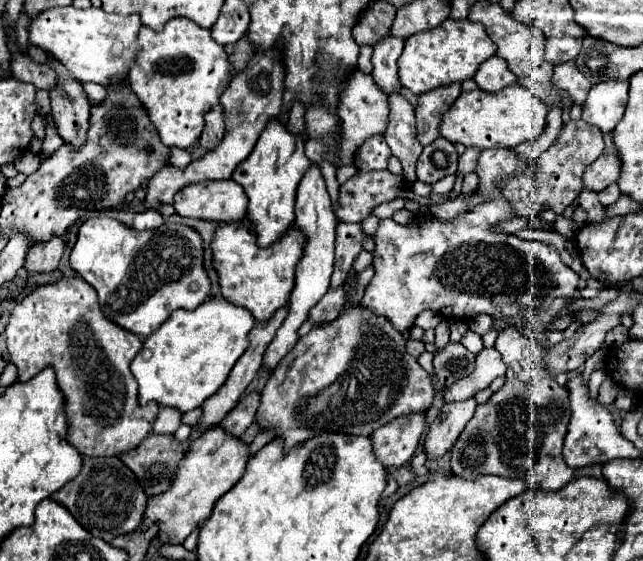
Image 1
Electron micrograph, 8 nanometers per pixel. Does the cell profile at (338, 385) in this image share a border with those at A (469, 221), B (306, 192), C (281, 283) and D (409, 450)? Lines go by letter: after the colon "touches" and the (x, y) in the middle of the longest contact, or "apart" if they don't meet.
A: touches (384, 317)
B: touches (286, 354)
C: apart
D: touches (397, 417)

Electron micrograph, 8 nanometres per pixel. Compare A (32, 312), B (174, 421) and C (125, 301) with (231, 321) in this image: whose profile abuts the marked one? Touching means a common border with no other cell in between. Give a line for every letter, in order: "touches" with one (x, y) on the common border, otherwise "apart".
A: touches (136, 380)
B: touches (173, 407)
C: touches (174, 310)

